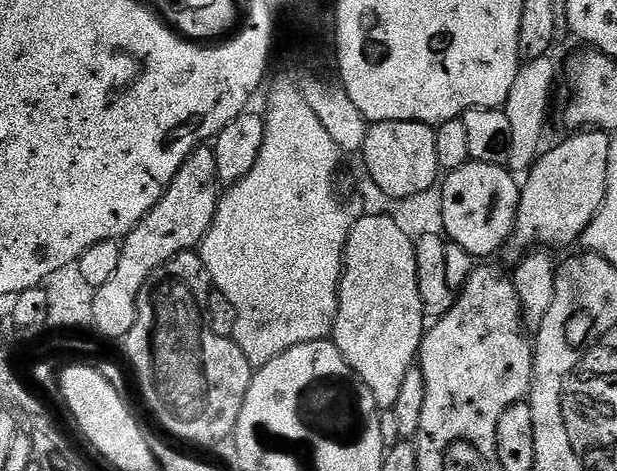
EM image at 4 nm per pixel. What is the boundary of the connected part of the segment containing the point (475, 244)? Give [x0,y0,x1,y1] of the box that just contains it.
[440,160,520,259]

